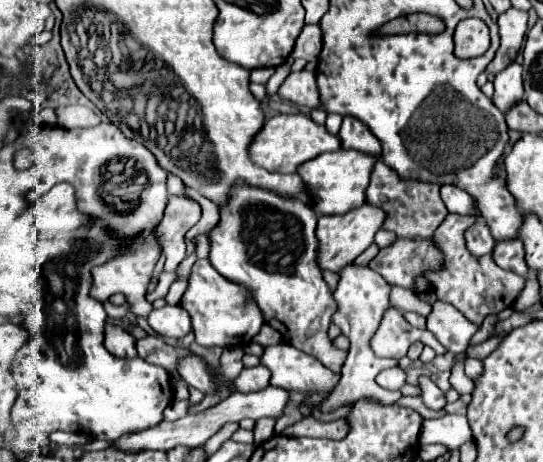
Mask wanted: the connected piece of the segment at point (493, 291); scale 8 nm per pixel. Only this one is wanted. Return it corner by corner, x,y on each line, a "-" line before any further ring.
448,214
446,220
438,226
438,230
434,232
434,242
442,248
442,252
446,256
446,266
444,266
442,272
428,274
428,280
434,286
434,292
436,292
438,300
450,302
468,320
482,322
482,316
500,312
500,310
504,310
506,306
510,306
518,298
520,290
524,288
524,278
518,276
518,274
514,274
514,272
502,270
492,260
492,254
472,256
468,252
466,242
464,242
464,230
470,224
474,224
474,222
476,222
474,216

